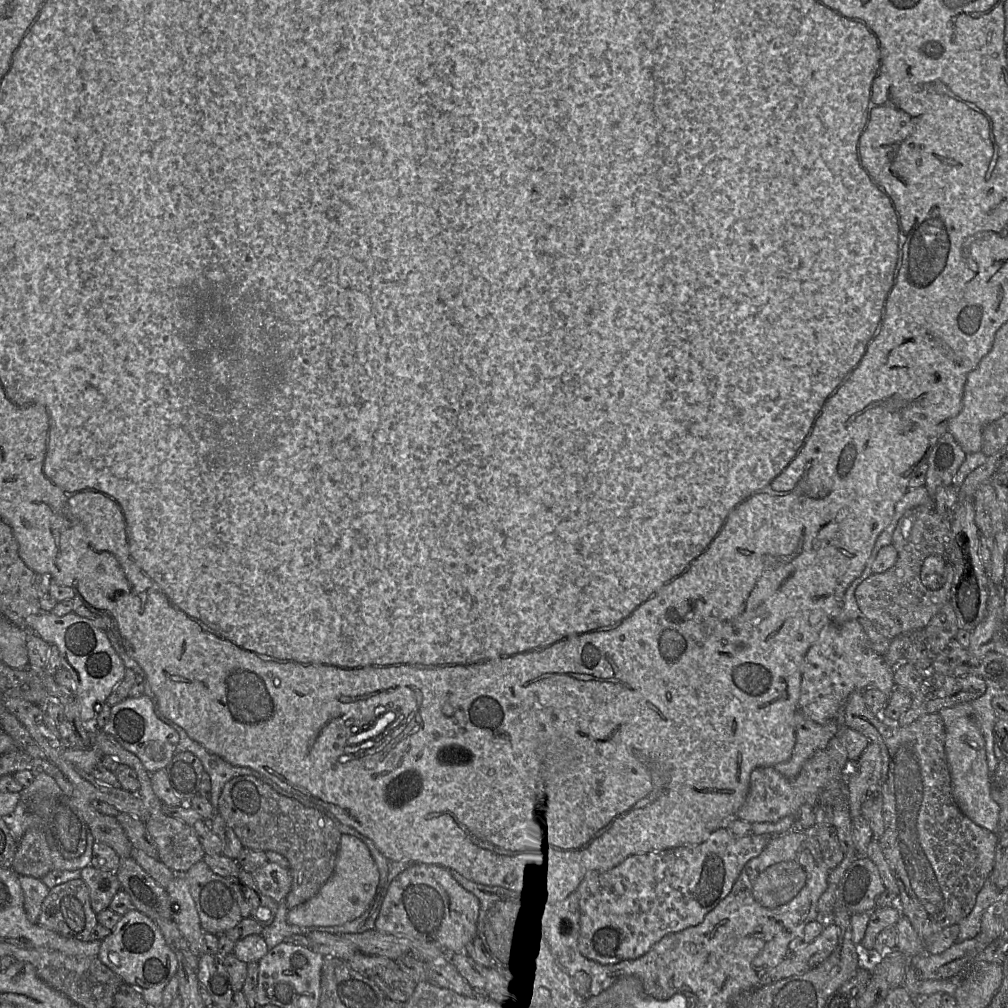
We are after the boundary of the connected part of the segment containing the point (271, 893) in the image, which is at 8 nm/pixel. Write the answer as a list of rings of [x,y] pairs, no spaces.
[[[266,862],[251,873],[258,889],[278,904],[288,895],[292,885],[292,876],[287,867]]]

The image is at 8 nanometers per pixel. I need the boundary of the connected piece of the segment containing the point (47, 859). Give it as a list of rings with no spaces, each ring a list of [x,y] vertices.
[[[29,828],[17,842],[11,869],[19,876],[38,879],[52,871],[51,849],[42,828]]]

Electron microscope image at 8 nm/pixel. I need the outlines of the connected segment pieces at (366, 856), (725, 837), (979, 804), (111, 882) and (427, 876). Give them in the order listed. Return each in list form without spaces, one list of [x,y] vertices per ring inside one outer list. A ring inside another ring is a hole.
[[[342,834],[332,875],[311,899],[288,910],[287,922],[300,927],[328,927],[350,922],[369,908],[378,883],[378,868],[368,847],[355,836]]]
[[[726,826],[713,831],[709,837],[700,844],[687,845],[677,848],[670,848],[662,851],[652,851],[648,853],[640,853],[629,856],[622,863],[615,866],[611,870],[603,872],[593,872],[589,874],[578,886],[576,892],[579,898],[580,908],[580,934],[578,938],[578,949],[580,953],[600,964],[615,964],[622,960],[632,960],[641,957],[648,952],[651,947],[661,940],[665,935],[682,931],[688,927],[700,924],[706,914],[710,912],[716,905],[724,899],[731,891],[733,884],[737,880],[745,864],[752,858],[757,857],[766,847],[768,841],[772,837],[770,835],[747,835],[744,837],[734,836]]]
[[[959,703],[950,708],[944,708],[938,713],[945,729],[945,754],[954,801],[961,812],[974,823],[998,834],[1000,807],[991,796],[985,739],[975,720],[971,703]]]
[[[91,865],[81,869],[80,873],[80,878],[89,888],[90,903],[93,911],[97,914],[109,908],[114,895],[121,889],[116,874]]]
[[[412,864],[390,883],[375,930],[435,945],[444,952],[464,953],[466,945],[476,937],[479,901],[464,889],[445,867],[434,864]]]

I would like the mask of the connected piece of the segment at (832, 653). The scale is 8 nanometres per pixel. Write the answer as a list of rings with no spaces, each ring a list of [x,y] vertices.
[[[848,620],[841,625],[830,623],[806,653],[798,701],[799,714],[820,724],[836,720],[848,696],[865,687],[875,687],[889,698],[895,688],[893,674],[894,669],[886,663],[883,655],[872,649],[858,621]]]

